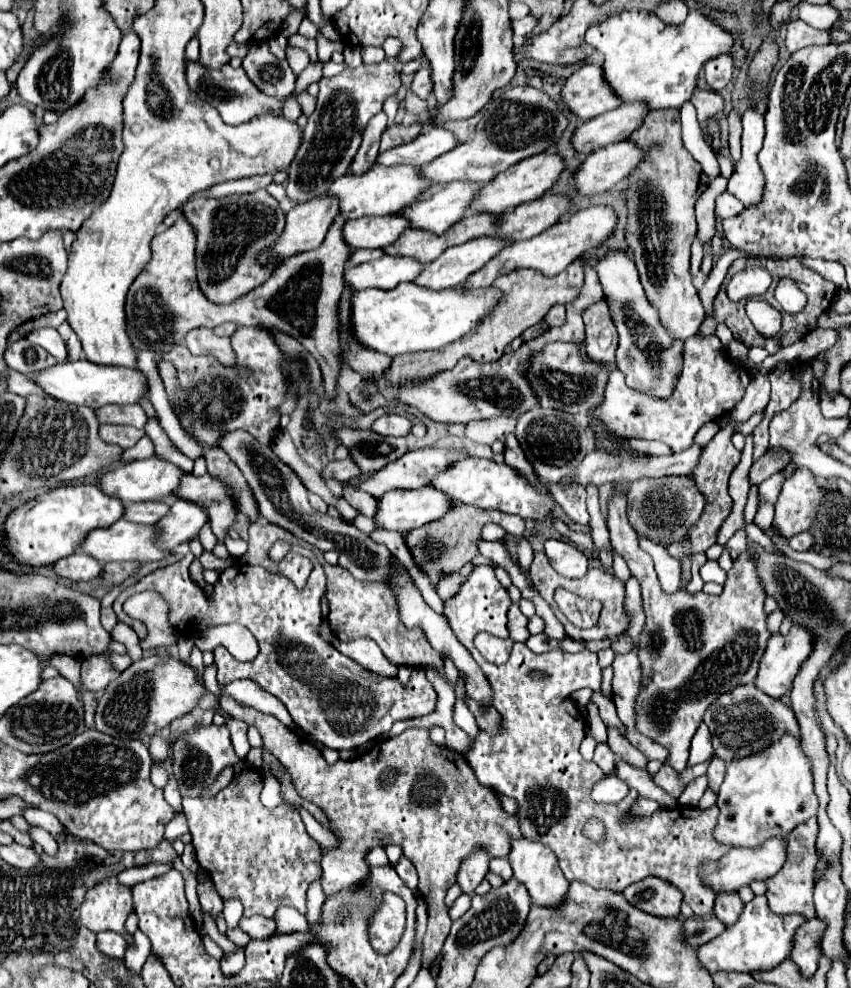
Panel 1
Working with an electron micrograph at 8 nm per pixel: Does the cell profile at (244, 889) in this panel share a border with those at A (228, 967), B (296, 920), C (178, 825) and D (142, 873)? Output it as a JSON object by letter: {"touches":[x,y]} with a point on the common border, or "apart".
{"A":"apart","B":{"touches":[288,906]},"C":{"touches":[186,821]},"D":"apart"}

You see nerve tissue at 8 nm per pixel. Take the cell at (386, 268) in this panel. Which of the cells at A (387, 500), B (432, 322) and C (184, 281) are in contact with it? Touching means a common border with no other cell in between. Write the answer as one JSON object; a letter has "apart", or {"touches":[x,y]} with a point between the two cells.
{"A":"apart","B":{"touches":[384,289]},"C":{"touches":[344,274]}}

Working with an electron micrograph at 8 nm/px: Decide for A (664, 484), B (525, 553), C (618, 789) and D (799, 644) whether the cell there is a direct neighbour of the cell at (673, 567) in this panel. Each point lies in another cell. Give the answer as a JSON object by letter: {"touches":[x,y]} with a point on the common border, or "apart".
{"A":{"touches":[651,540]},"B":"apart","C":"apart","D":"apart"}

